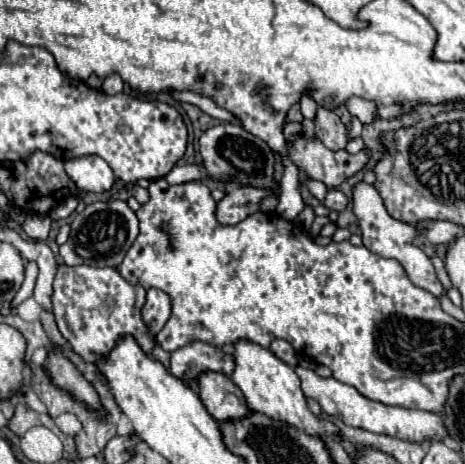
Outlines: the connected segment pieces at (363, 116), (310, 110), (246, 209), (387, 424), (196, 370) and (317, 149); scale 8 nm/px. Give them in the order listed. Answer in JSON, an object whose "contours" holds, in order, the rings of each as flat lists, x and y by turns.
{"contours":[[[352,98,352,100,348,100,346,108,348,108,350,114,356,116,362,124,368,124,368,122,374,122,374,120,376,120,376,104,372,104,372,102,368,102,368,100]],[[304,96,304,98,300,100,300,106,302,106,302,114,304,114,306,120,314,120,314,118,316,118,318,106,316,106,316,102,314,102,310,96]],[[236,180,226,182,226,196,218,202,218,218,222,224,236,224,258,212,258,204,270,190,260,190,252,186,240,186]],[[296,366,294,368,298,378,300,378,300,388,308,398,314,398,316,402,320,402,322,410,328,416,340,418,344,424,348,426,356,426,356,428,364,428,364,430,372,430,376,434,388,434,394,438,404,438,408,442,426,442,426,440,442,440,448,432,444,430,444,422,440,416,432,414,432,412,424,412,424,410,410,410,410,408,398,408,398,406,386,406,374,400,364,398,356,388,342,384,334,378,322,378,318,376,314,370]],[[192,342,172,352,170,372,180,380,184,380,186,384,188,382,194,384,196,378,206,370,230,374,232,356,224,348,218,348,206,342]],[[298,138,288,144,288,154,292,162,300,168,300,180,306,176,324,182,328,188,338,188,344,178,354,176,368,162,366,150,358,154,348,154,346,150,332,152,320,140]]]}

